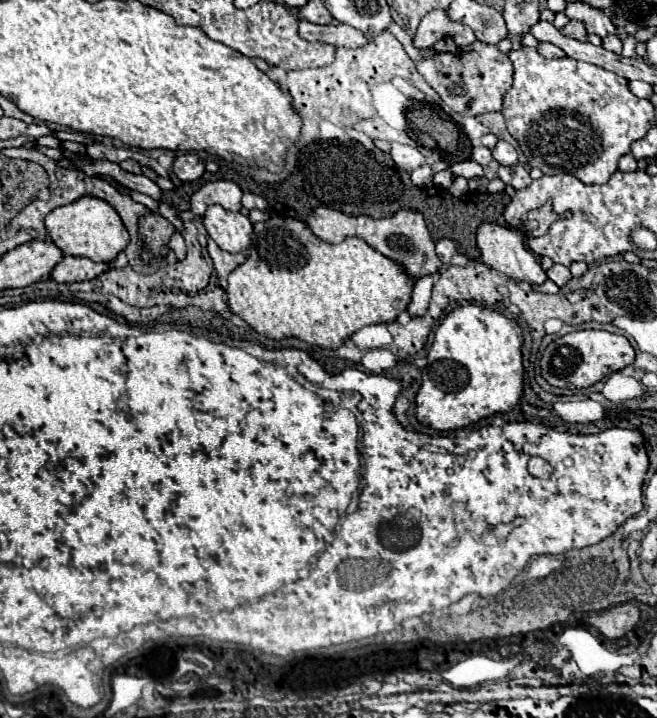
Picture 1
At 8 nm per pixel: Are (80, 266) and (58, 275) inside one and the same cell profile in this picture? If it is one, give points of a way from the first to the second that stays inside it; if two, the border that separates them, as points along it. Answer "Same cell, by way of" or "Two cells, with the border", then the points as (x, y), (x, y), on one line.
Same cell, by way of (69, 267)

